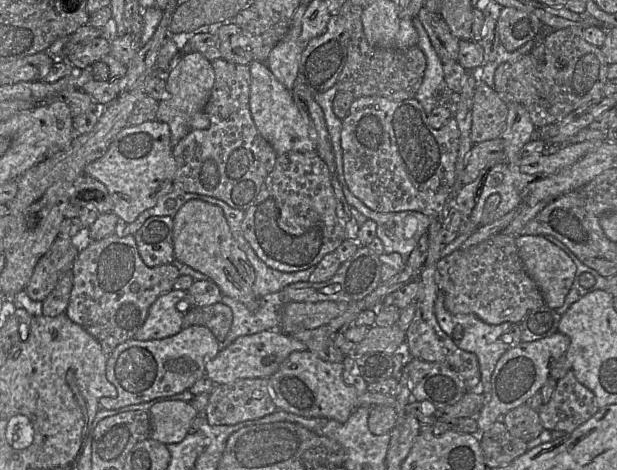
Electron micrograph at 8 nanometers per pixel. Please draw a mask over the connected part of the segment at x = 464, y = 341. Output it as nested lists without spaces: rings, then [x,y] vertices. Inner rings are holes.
[[[440,290],[435,300],[434,312],[441,329],[454,343],[460,349],[474,353],[477,356],[481,373],[481,382],[478,390],[487,397],[491,393],[491,380],[496,364],[500,357],[508,350],[508,345],[502,341],[501,336],[509,332],[513,323],[504,322],[498,325],[490,325],[474,314],[452,314],[445,308],[444,293]],[[456,325],[463,327],[463,337],[461,339],[454,338],[453,330]]]

